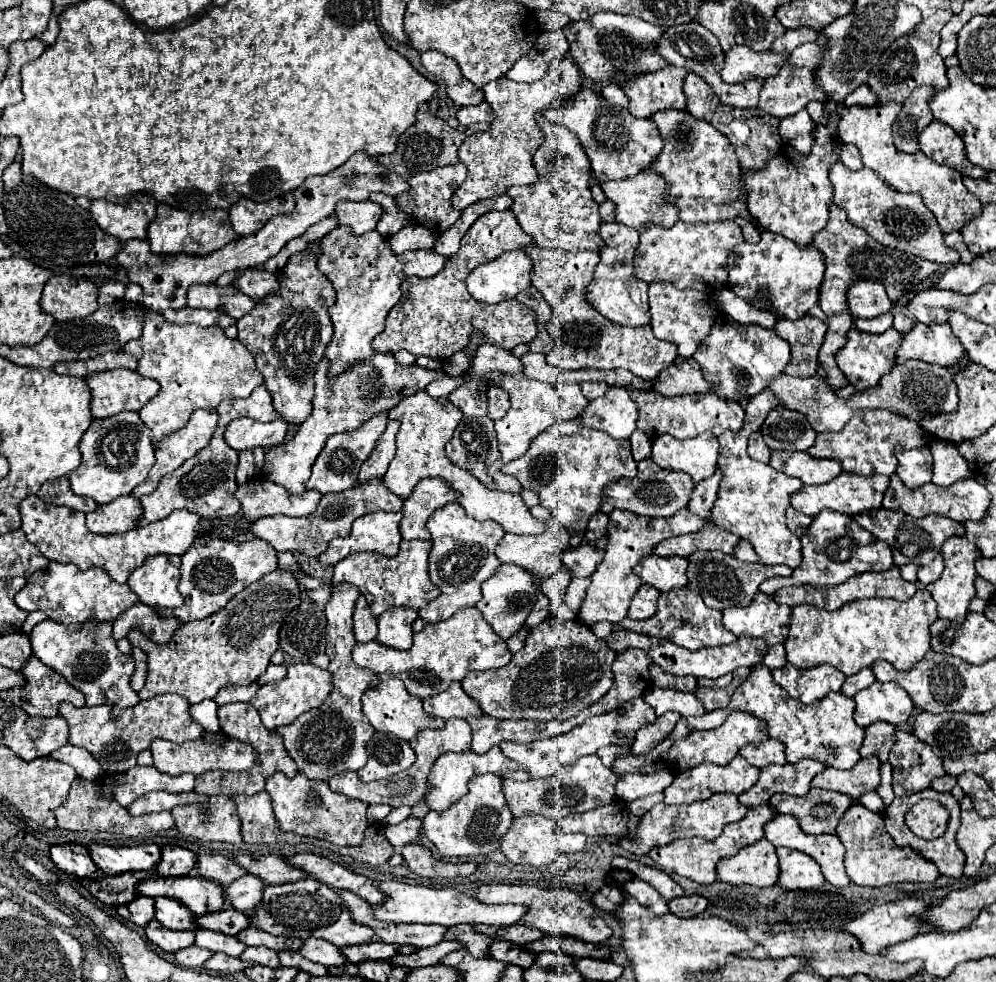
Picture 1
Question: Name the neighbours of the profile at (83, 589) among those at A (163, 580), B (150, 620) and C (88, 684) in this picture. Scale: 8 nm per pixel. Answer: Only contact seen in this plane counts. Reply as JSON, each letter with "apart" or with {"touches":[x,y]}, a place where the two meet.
{"A":{"touches":[133,592]},"B":{"touches":[124,612]},"C":{"touches":[78,624]}}

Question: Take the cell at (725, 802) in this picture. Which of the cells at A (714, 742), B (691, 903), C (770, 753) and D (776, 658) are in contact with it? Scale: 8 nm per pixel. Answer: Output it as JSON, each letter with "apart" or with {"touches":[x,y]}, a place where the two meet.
{"A":"apart","B":"apart","C":"apart","D":"apart"}

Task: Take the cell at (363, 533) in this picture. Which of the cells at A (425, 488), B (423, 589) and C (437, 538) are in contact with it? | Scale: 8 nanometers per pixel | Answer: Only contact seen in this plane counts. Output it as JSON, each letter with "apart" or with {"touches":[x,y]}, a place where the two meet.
{"A":{"touches":[399,525]},"B":{"touches":[371,551]},"C":"apart"}

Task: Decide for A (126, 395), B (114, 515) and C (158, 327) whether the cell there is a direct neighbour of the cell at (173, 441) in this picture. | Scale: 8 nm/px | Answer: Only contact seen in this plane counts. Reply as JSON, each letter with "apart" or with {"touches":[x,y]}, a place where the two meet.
{"A":"apart","B":{"touches":[135,497]},"C":{"touches":[186,423]}}

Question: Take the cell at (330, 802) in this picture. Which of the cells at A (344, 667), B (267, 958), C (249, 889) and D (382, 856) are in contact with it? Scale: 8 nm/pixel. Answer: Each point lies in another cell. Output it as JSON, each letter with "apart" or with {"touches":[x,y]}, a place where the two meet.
{"A":{"touches":[311,778]},"B":"apart","C":"apart","D":{"touches":[363,835]}}

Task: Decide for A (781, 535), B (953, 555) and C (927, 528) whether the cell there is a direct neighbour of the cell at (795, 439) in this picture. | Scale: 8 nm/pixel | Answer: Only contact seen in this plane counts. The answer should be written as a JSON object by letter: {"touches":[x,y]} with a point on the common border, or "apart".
{"A":{"touches":[765,417]},"B":"apart","C":"apart"}

